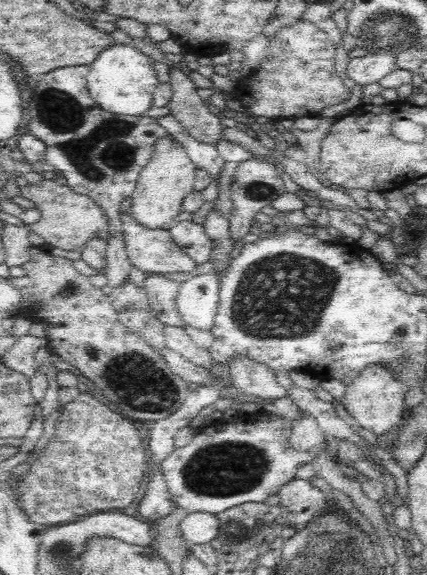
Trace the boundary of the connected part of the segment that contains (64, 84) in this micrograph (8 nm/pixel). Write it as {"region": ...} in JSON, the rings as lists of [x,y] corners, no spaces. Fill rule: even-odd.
{"region":[[[84,66],[75,68],[62,68],[53,71],[50,75],[44,75],[45,78],[38,84],[38,88],[34,90],[34,98],[32,104],[28,106],[28,114],[30,114],[30,134],[41,140],[45,144],[45,153],[43,166],[48,174],[60,174],[66,179],[67,186],[77,194],[91,197],[108,215],[108,225],[110,225],[110,233],[112,238],[108,240],[108,284],[113,290],[122,290],[128,280],[130,280],[130,272],[133,266],[129,263],[124,238],[121,237],[121,220],[119,210],[121,204],[127,198],[134,195],[137,188],[138,180],[142,170],[150,164],[152,154],[154,154],[154,144],[162,138],[173,138],[156,119],[150,116],[117,116],[112,112],[107,112],[99,107],[94,99],[90,97],[87,88],[87,77],[89,69]]]}

